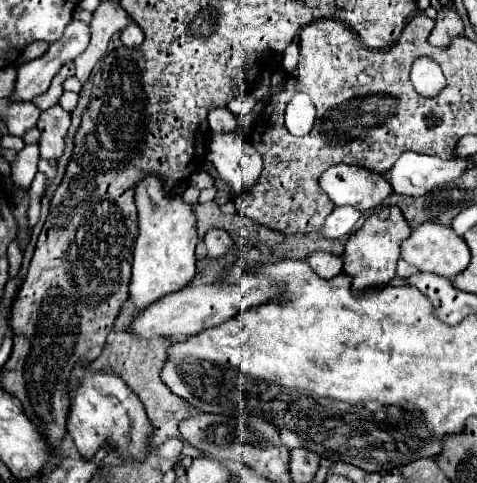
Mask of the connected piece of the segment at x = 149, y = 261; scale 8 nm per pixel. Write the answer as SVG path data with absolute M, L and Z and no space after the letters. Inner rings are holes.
M146 176L136 186L138 206L138 236L134 244L134 262L130 278L130 302L134 306L134 318L146 310L146 306L162 300L166 294L182 290L196 274L194 248L198 244L192 206L180 196L166 194L162 182L156 176Z

